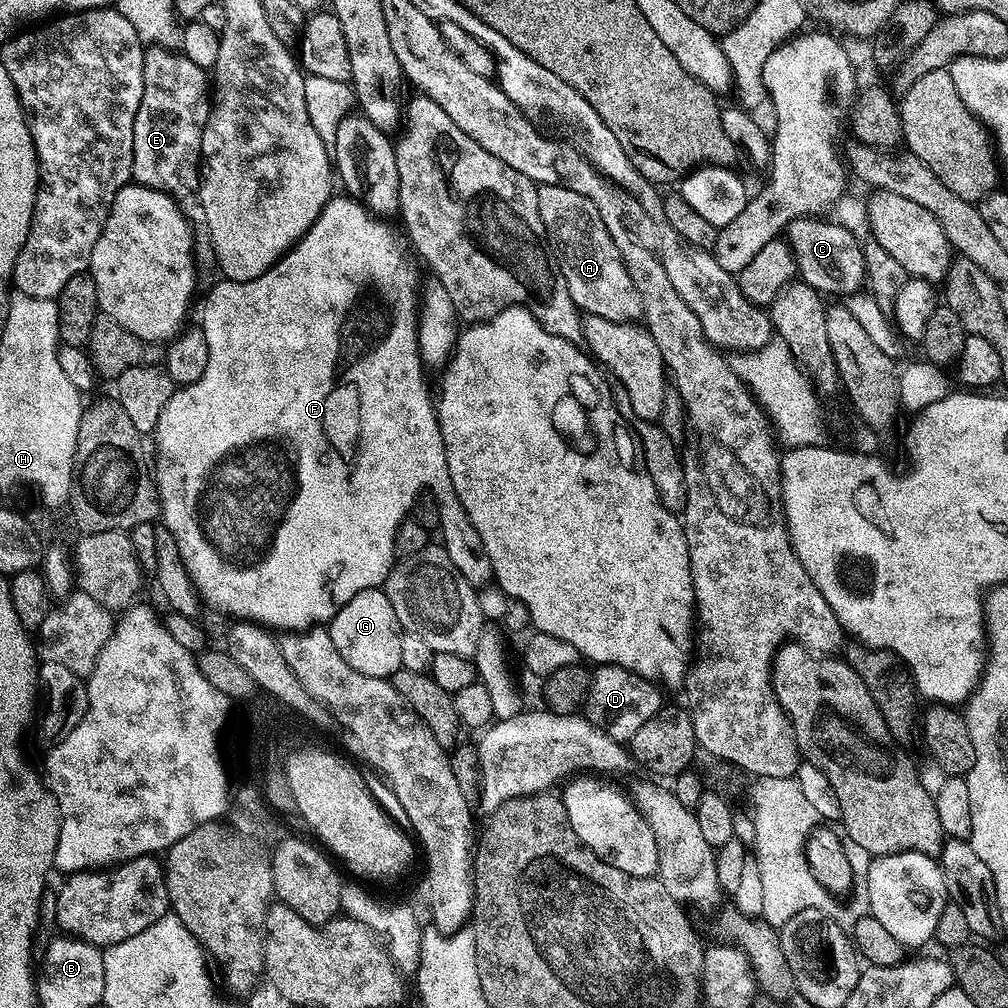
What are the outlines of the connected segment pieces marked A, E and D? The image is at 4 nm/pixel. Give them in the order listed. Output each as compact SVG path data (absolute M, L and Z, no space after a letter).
M541 183L536 190L538 214L548 235L548 247L560 273L566 278L570 298L577 309L591 316L625 322L639 321L642 313L638 290L634 290L634 282L630 282L630 274L626 274L626 266L614 246L614 238L610 238L610 230L606 230L606 222L602 222L598 206L594 206L594 202L590 202L590 198L586 198L580 190L573 188Z
M157 46L144 50L144 89L134 118L132 180L166 192L183 202L197 195L202 175L202 130L208 121L210 80L205 69L194 66L183 51Z
M602 664L595 671L591 673L588 682L586 715L589 722L610 734L610 738L621 742L631 741L632 736L638 734L642 722L654 718L654 714L660 711L661 689L653 681L644 680L617 664Z

